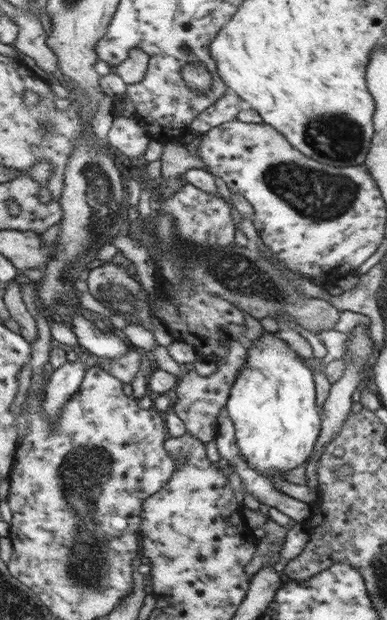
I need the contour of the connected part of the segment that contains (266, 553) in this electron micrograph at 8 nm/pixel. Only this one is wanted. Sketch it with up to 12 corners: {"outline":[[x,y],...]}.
{"outline":[[269,515],[260,528],[255,558],[244,566],[252,579],[261,567],[279,561],[288,527]]}

